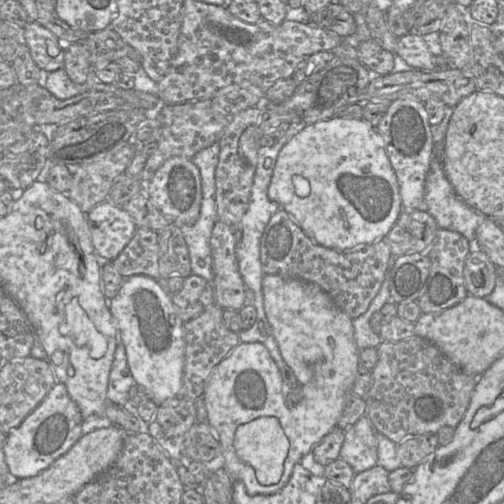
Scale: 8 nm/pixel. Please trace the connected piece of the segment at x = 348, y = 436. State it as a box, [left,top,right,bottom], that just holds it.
[339,415,377,474]

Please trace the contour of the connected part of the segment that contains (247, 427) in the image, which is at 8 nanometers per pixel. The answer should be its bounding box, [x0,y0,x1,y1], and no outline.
[233,416,289,486]

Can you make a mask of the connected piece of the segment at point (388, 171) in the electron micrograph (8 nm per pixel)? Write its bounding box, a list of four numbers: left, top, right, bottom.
[268,117,402,251]

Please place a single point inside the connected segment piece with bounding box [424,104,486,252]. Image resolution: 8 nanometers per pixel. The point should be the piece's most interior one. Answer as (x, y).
(441, 202)

